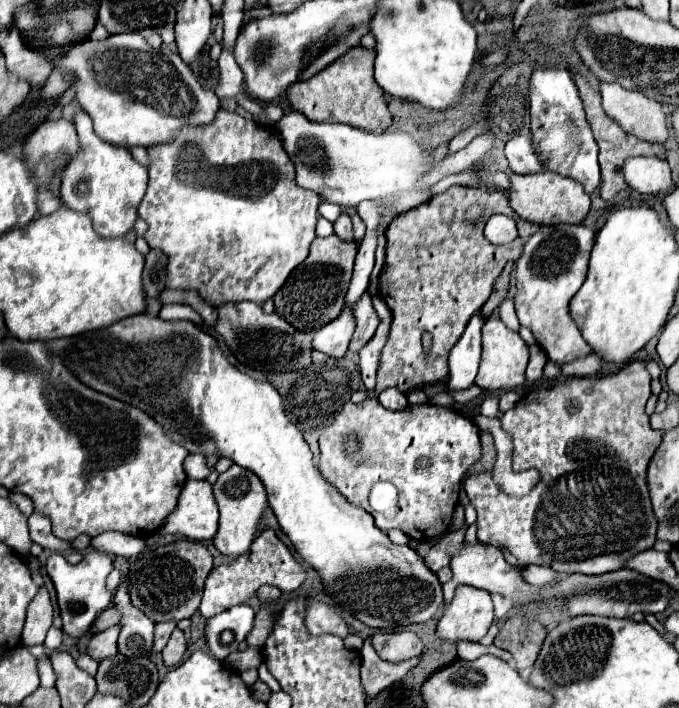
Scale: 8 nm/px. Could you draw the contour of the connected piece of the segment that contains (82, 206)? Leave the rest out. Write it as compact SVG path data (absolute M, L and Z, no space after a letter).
M76 110L72 122L78 130L82 150L72 158L72 162L62 172L60 198L68 208L76 212L86 212L92 220L94 230L100 236L104 238L124 236L128 230L134 228L134 222L138 218L136 210L146 194L148 170L142 164L138 164L126 148L100 140L94 134L92 120L84 110Z

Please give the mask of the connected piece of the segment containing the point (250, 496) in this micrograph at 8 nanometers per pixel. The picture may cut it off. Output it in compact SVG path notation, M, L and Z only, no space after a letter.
M232 464L226 472L222 472L218 476L218 480L212 484L212 488L214 488L214 498L216 498L216 504L220 510L218 532L214 534L212 542L224 556L236 558L236 556L248 552L252 540L256 538L258 520L268 506L264 484L258 480L256 474L250 474L250 470L238 466L238 464Z

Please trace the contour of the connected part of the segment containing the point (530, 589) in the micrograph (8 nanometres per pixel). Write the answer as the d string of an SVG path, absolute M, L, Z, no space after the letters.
M464 542L464 546L460 548L460 552L452 558L452 564L450 564L454 576L448 584L444 584L444 604L448 606L450 600L454 598L454 590L458 584L468 584L468 586L474 586L474 588L482 588L482 590L488 590L488 592L498 592L502 596L508 596L512 598L514 602L514 608L518 608L522 604L522 600L528 600L530 596L538 596L538 592L542 592L542 588L538 586L532 586L532 584L526 584L522 580L522 574L518 568L506 564L502 552L490 544L476 544L476 546L470 546Z

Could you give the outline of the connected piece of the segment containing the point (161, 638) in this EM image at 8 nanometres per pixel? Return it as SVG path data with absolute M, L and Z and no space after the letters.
M162 622L154 628L154 646L152 646L152 652L162 652L162 648L166 646L172 630L176 628L176 622Z

